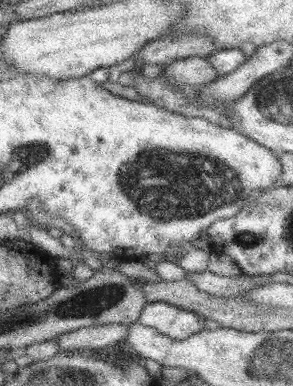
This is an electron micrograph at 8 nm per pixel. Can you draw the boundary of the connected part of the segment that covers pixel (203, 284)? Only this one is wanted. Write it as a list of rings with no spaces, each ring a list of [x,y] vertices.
[[[208,269],[201,272],[186,272],[185,278],[196,287],[198,291],[220,297],[237,297],[238,294],[246,290],[258,287],[257,284],[254,284],[253,280],[249,281],[252,276],[221,276],[212,273]]]

